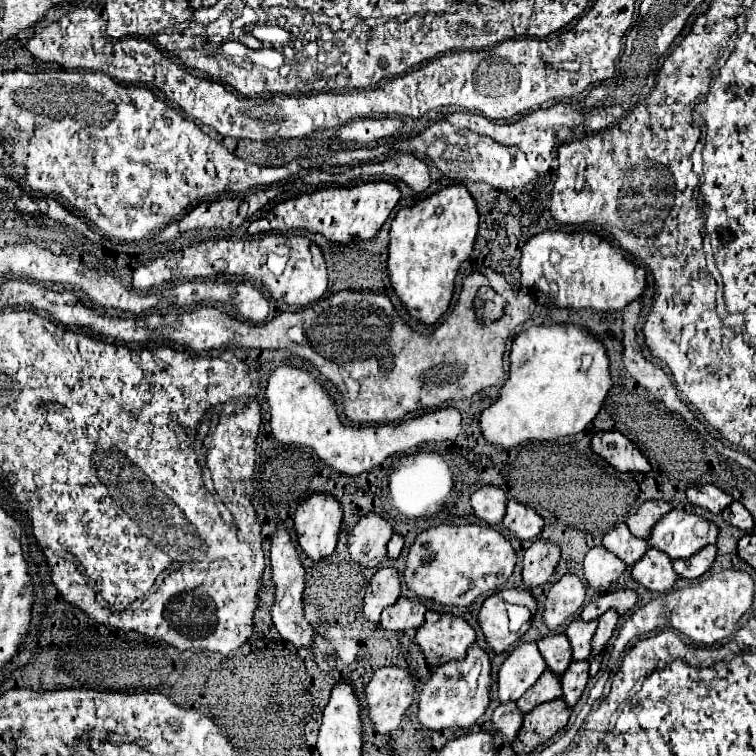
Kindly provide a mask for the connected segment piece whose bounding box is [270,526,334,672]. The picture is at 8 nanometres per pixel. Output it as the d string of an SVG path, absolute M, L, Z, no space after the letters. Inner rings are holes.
M278 526L272 538L272 548L270 548L270 568L272 568L272 584L276 588L276 596L274 596L274 604L272 604L272 624L278 630L278 634L296 644L296 646L312 646L314 648L314 658L320 666L322 672L330 672L334 668L334 650L328 644L328 640L320 638L314 634L312 626L304 620L302 614L302 592L304 592L304 566L298 560L298 552L290 542L290 536L286 532L284 526ZM330 654L330 656L326 656Z

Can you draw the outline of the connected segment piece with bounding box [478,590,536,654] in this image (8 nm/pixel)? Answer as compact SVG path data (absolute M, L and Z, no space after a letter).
M500 590L484 600L484 604L478 612L478 624L480 624L480 630L482 630L488 646L496 654L506 652L522 636L522 632L512 634L508 630L508 616L506 616L506 608L504 608L506 600L536 602L528 590Z

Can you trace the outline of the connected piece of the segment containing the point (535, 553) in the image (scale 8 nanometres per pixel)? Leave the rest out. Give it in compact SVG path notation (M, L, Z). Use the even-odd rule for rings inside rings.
M534 542L522 560L522 582L526 588L548 582L560 560L560 548L548 542Z

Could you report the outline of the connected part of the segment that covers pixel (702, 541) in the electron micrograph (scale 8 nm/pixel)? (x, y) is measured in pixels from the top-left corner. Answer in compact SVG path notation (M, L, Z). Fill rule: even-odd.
M674 508L664 514L656 526L652 526L652 534L646 542L650 548L662 550L672 560L676 560L688 558L692 552L698 552L708 544L716 544L716 536L716 524L704 520L702 516Z

